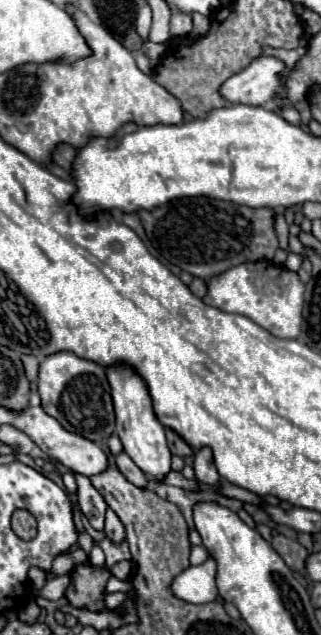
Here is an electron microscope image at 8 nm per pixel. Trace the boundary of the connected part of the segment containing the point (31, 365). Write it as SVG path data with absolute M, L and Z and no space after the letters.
M22 355L22 363L24 363L24 369L26 369L26 375L28 379L32 381L32 391L36 391L36 377L38 377L38 359L34 355Z

